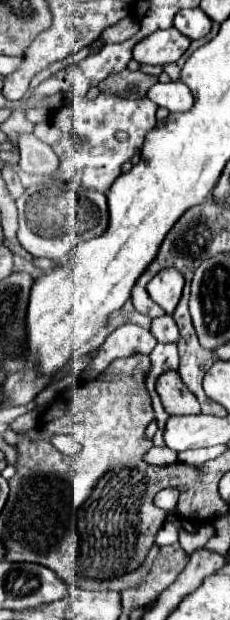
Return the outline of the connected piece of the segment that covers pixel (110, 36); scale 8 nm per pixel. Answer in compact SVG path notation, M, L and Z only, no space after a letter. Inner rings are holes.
M127 16L120 20L116 25L106 28L101 37L104 39L104 43L120 43L120 41L126 41L135 35L140 28L140 24L134 17Z

